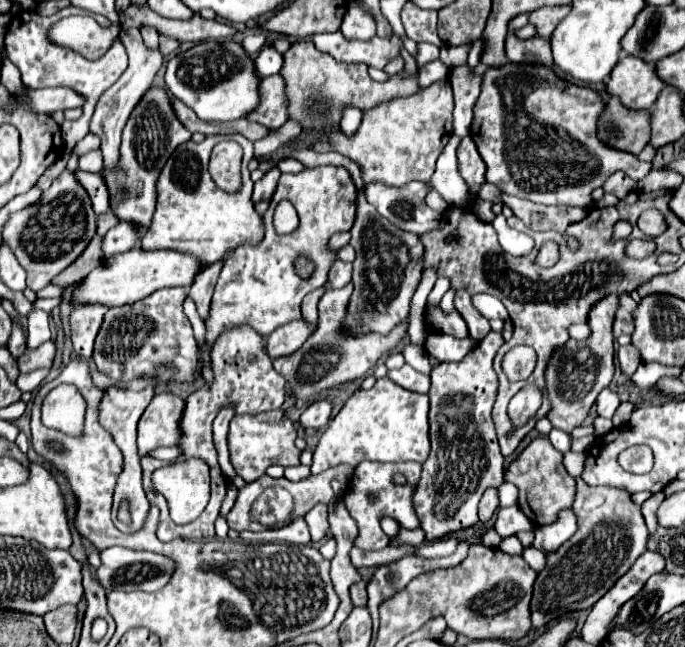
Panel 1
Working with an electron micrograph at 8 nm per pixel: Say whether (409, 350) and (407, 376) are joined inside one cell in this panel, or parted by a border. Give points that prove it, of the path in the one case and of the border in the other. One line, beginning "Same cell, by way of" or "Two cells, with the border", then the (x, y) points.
Two cells, with the border (405, 363), (408, 363), (410, 366), (412, 366), (412, 368), (414, 368), (414, 370), (418, 370), (418, 372), (423, 372), (424, 374), (430, 375)

